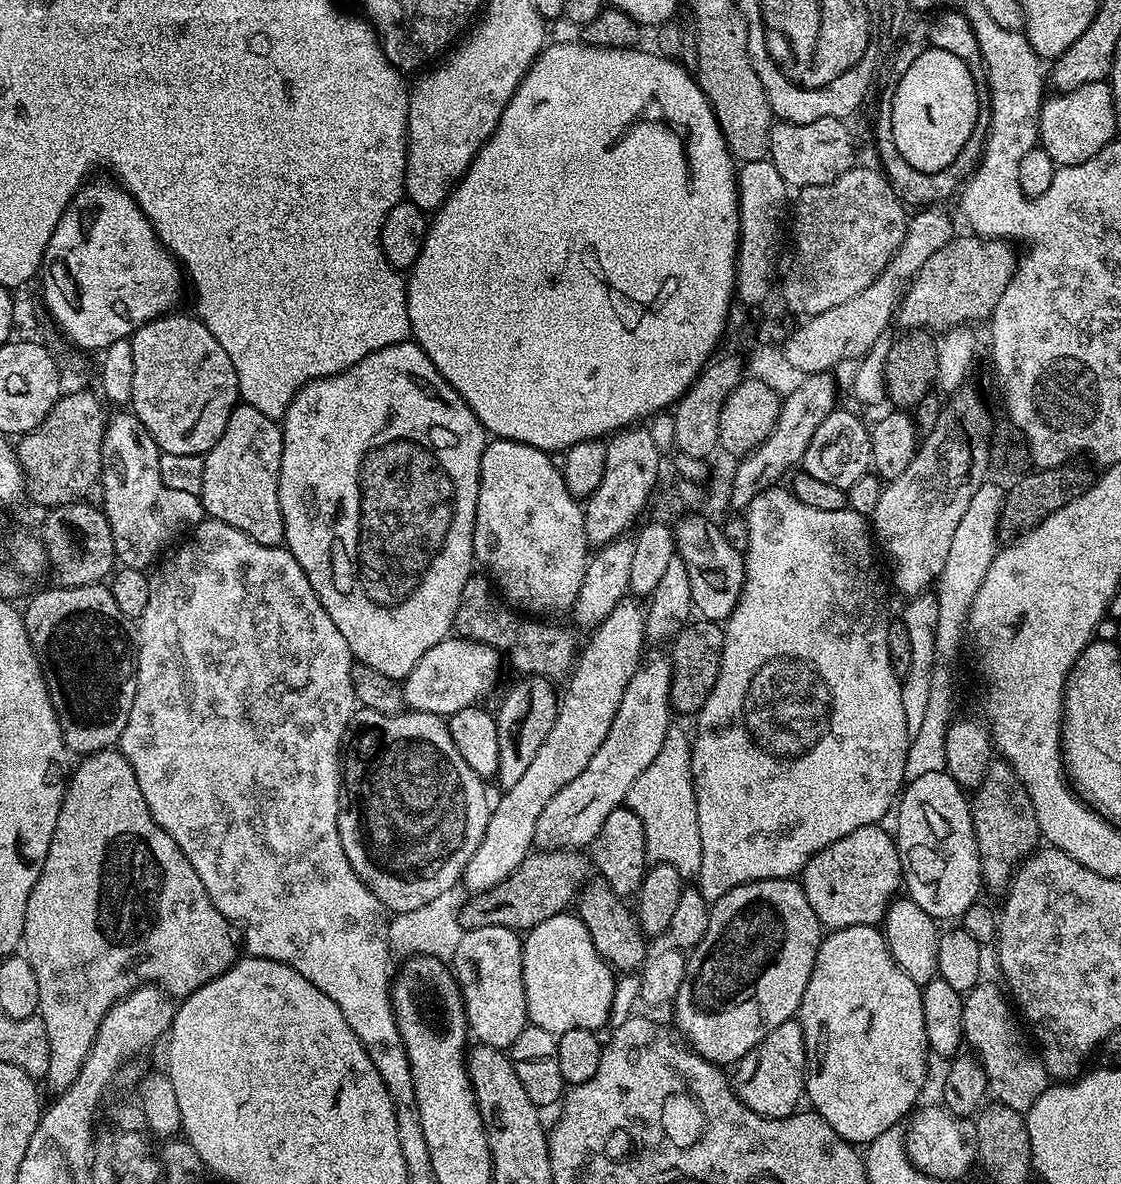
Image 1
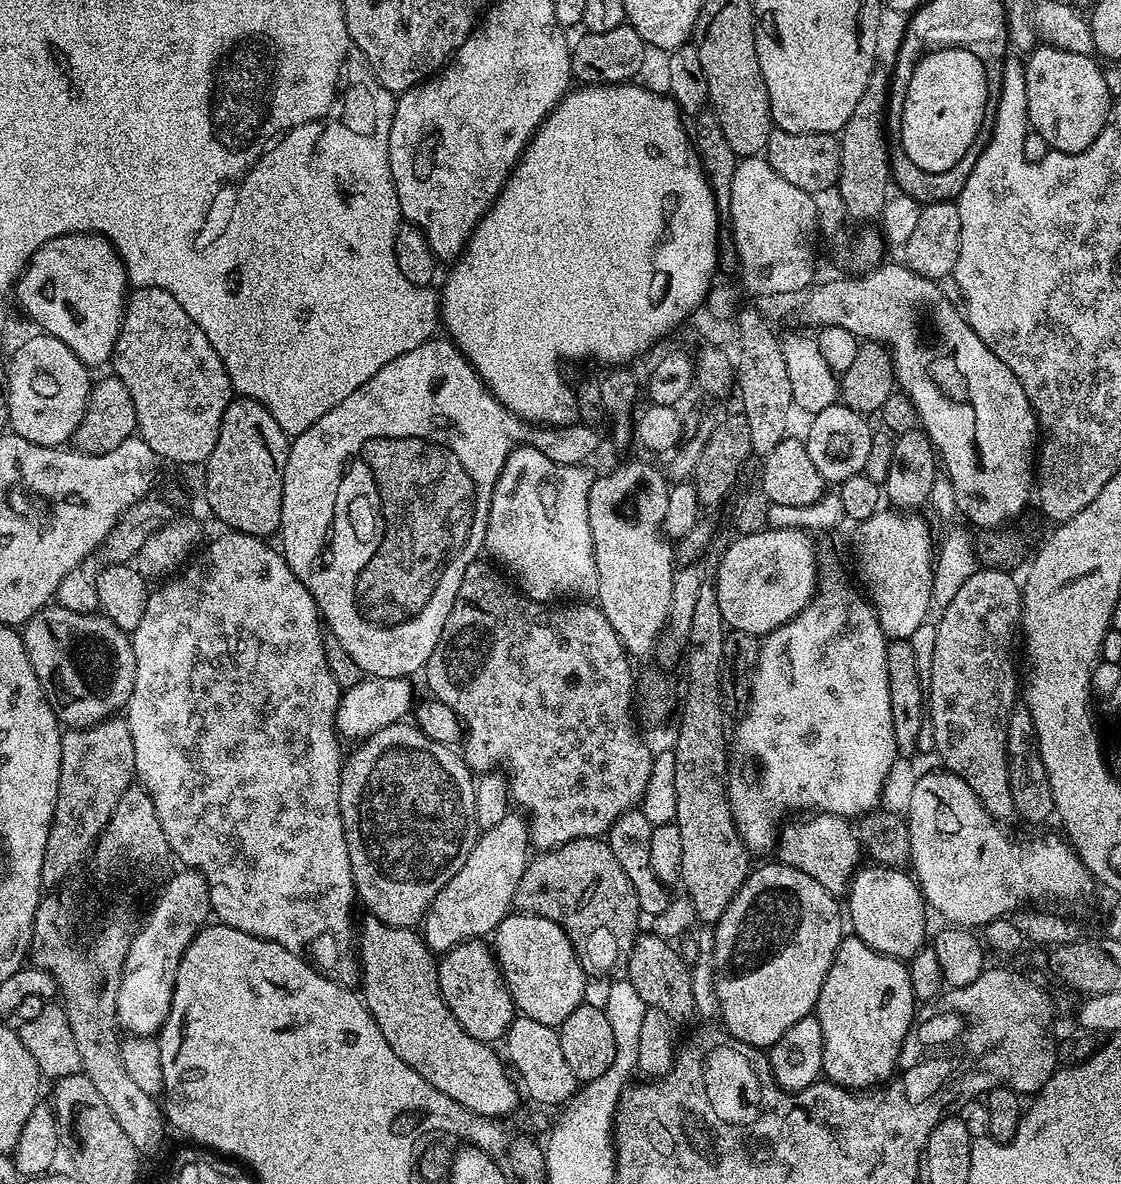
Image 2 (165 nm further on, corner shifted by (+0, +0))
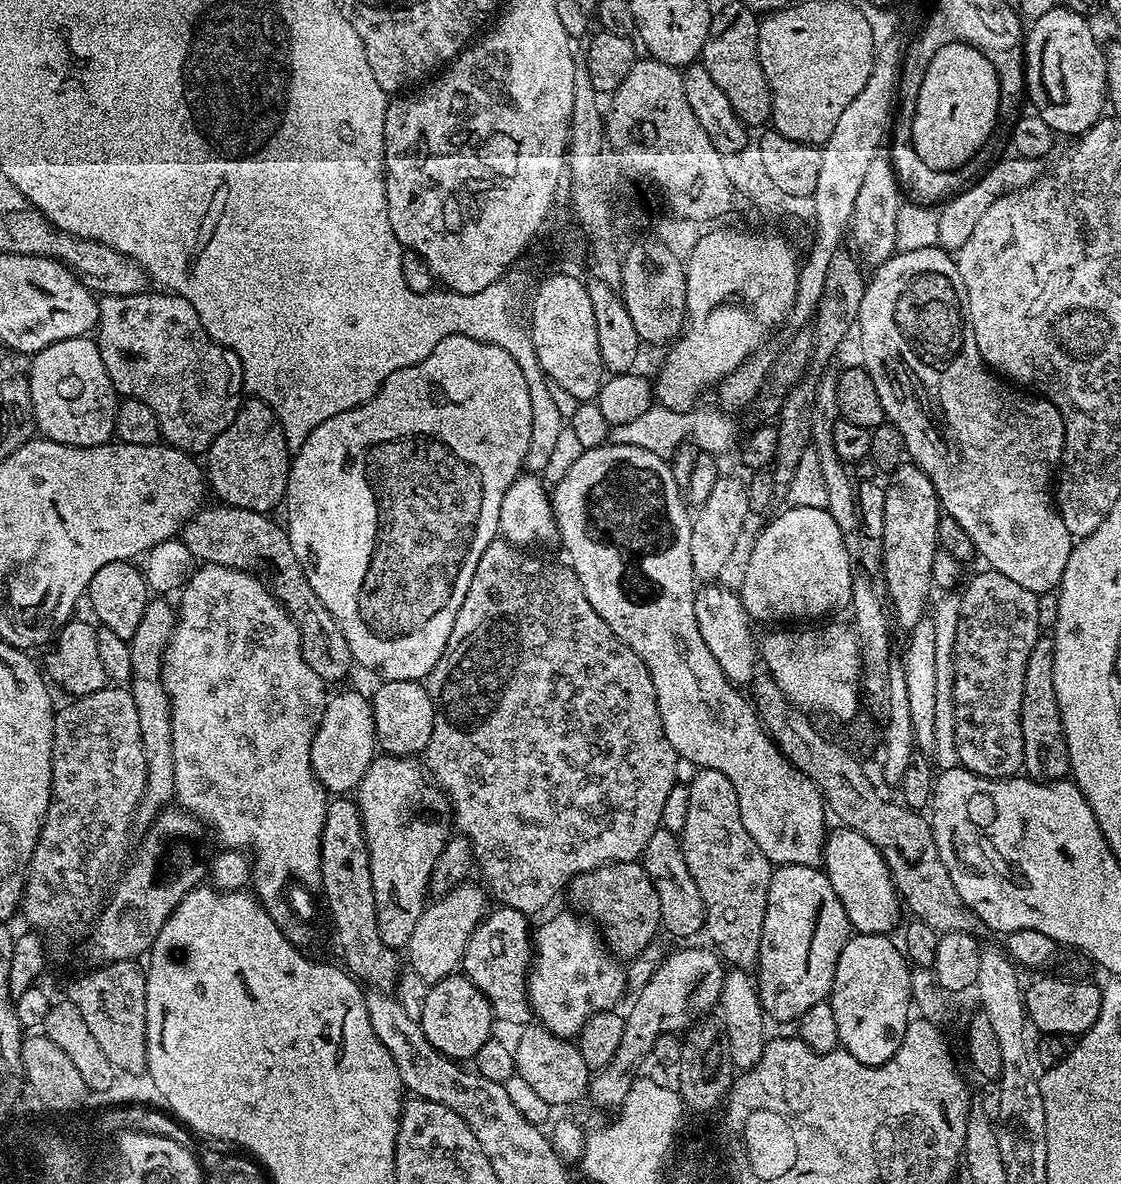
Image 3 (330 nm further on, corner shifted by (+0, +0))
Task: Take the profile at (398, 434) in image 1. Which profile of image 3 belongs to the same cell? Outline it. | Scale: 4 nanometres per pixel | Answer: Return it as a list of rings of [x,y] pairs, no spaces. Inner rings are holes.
[[[447,336],[438,342],[438,346],[434,346],[434,350],[430,350],[430,354],[426,354],[426,358],[422,358],[422,362],[394,370],[394,374],[382,382],[374,398],[354,410],[326,418],[326,422],[315,428],[310,438],[295,449],[288,470],[286,497],[286,527],[290,546],[294,546],[294,554],[298,554],[298,562],[310,586],[314,586],[314,594],[322,598],[322,606],[334,614],[342,634],[346,634],[352,659],[359,667],[361,664],[377,672],[384,680],[423,681],[432,673],[438,658],[442,658],[442,650],[446,650],[446,642],[450,642],[450,630],[454,630],[454,618],[458,618],[462,598],[466,598],[466,590],[470,590],[470,578],[474,578],[474,570],[478,570],[478,558],[482,558],[482,550],[497,539],[502,498],[524,468],[524,459],[530,450],[531,429],[530,390],[526,390],[522,366],[518,366],[518,362],[514,362],[502,346],[465,336]]]

